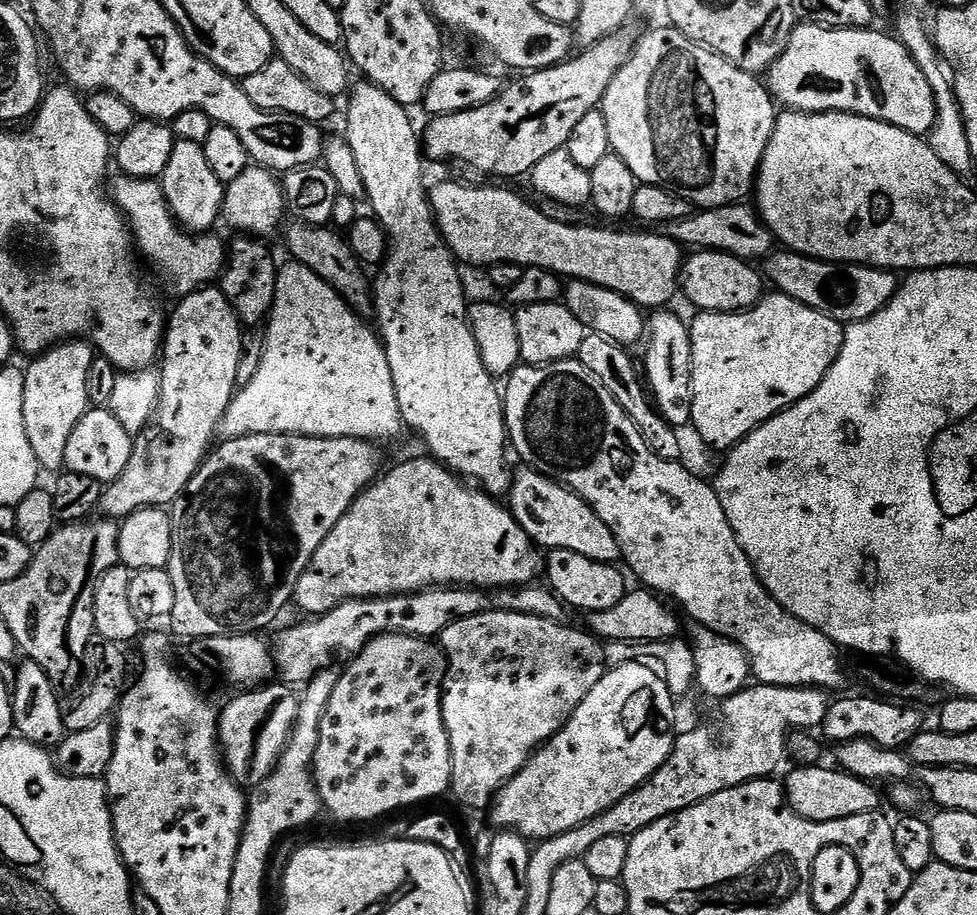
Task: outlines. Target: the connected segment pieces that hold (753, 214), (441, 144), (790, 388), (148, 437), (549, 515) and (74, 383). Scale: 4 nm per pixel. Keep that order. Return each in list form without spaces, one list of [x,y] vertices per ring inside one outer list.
[[[743,203],[693,211],[686,219],[667,225],[666,235],[688,250],[729,252],[739,260],[749,262],[763,261],[774,248],[772,232],[760,219],[755,207],[745,206]]]
[[[621,30],[602,38],[596,44],[583,49],[584,53],[573,55],[562,64],[552,68],[543,68],[537,72],[521,75],[512,85],[501,87],[500,92],[486,106],[478,106],[474,110],[462,110],[458,114],[446,114],[429,119],[428,129],[422,132],[422,152],[429,161],[457,160],[484,176],[524,176],[531,173],[532,168],[546,154],[554,154],[554,150],[565,147],[574,134],[574,126],[585,114],[597,111],[604,103],[604,95],[614,82],[616,72],[632,56],[638,43],[637,33]]]
[[[769,291],[757,304],[743,312],[695,313],[692,320],[692,423],[708,448],[731,450],[745,440],[759,424],[806,398],[820,385],[834,366],[844,345],[845,325],[826,318],[810,306],[802,306],[785,292]]]
[[[205,286],[183,297],[179,303],[172,316],[170,312],[167,317],[166,331],[162,336],[162,359],[159,361],[161,364],[158,364],[160,397],[156,399],[156,408],[152,417],[148,419],[147,426],[135,437],[132,457],[130,462],[126,462],[126,470],[122,470],[120,477],[111,481],[104,489],[99,511],[105,517],[123,518],[132,516],[139,508],[158,508],[175,504],[213,447],[212,439],[218,436],[218,429],[224,421],[226,410],[238,391],[235,379],[245,333],[230,302],[219,287]]]
[[[527,466],[521,469],[520,473],[517,471],[512,477],[512,486],[506,493],[506,504],[533,545],[540,547],[541,544],[544,550],[574,550],[574,554],[582,554],[603,564],[616,564],[621,559],[614,534],[610,534],[606,522],[594,514],[594,510],[581,496],[541,472],[535,472]]]
[[[61,342],[37,355],[36,360],[24,372],[22,394],[22,419],[26,422],[26,438],[30,438],[30,450],[45,473],[60,474],[66,468],[66,445],[74,426],[90,410],[87,383],[94,359],[94,349],[87,342]]]

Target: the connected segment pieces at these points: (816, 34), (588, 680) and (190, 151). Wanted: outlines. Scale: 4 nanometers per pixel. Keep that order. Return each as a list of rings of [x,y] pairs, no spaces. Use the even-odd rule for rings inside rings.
[[[797,23],[795,30],[792,31],[792,37],[786,46],[786,50],[772,63],[772,67],[766,73],[766,87],[768,91],[772,93],[773,97],[785,109],[793,112],[849,112],[855,116],[865,116],[871,120],[881,120],[890,126],[898,126],[902,130],[906,130],[910,134],[921,138],[927,137],[931,133],[936,121],[936,99],[930,90],[930,82],[926,82],[926,74],[922,74],[918,62],[914,62],[914,58],[909,54],[907,43],[901,43],[895,35],[889,34],[887,36],[884,32],[874,31],[871,27],[850,29],[825,28],[818,24]]]
[[[487,610],[456,620],[439,635],[438,644],[446,661],[440,710],[450,748],[450,792],[456,795],[458,803],[468,808],[489,805],[492,797],[528,765],[532,753],[563,728],[582,698],[603,678],[606,671],[604,644],[583,627],[567,626],[546,617]]]
[[[177,140],[174,146],[174,154],[170,154],[170,162],[166,166],[162,177],[164,193],[168,208],[177,224],[185,232],[193,234],[208,234],[213,231],[216,219],[221,219],[224,211],[225,185],[210,170],[210,162],[206,162],[204,145]]]

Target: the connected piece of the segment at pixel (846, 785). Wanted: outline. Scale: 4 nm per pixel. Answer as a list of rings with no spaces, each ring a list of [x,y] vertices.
[[[793,767],[792,773],[782,780],[784,798],[789,808],[810,822],[830,822],[838,818],[850,818],[854,814],[879,812],[880,796],[873,785],[866,780],[859,780],[849,772],[842,772],[835,767]]]

